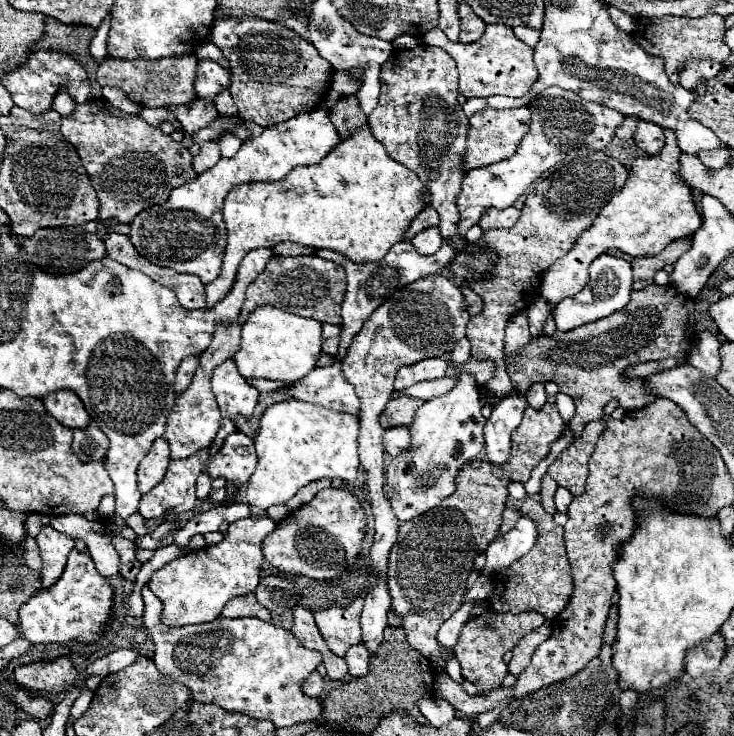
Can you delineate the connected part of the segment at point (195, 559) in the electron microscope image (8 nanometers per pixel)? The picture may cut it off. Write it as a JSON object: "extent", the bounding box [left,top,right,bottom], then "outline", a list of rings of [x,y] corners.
{"extent":[149,515,277,627],"outline":[[[267,515],[247,517],[243,521],[231,523],[221,543],[177,557],[159,571],[155,571],[149,579],[149,589],[163,601],[163,623],[167,627],[211,623],[221,615],[223,605],[231,597],[255,591],[263,563],[261,541],[275,527],[277,523]]]}

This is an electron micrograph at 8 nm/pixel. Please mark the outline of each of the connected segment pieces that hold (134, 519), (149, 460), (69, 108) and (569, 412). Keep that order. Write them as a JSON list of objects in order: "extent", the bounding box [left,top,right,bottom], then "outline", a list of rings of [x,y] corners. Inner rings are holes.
[{"extent":[127,513,147,535],"outline":[[[133,513],[127,519],[127,525],[137,533],[137,535],[147,535],[147,527],[145,527],[145,519],[141,517],[141,513]]]},{"extent":[137,437,171,493],"outline":[[[159,437],[157,441],[153,441],[147,457],[139,463],[137,469],[141,493],[149,493],[153,487],[157,487],[163,481],[169,463],[171,463],[169,443],[163,437]]]},{"extent":[53,91,75,117],"outline":[[[59,91],[55,101],[53,101],[53,107],[61,117],[69,117],[73,113],[73,109],[75,109],[75,101],[65,91]]]},{"extent":[557,393,575,421],"outline":[[[559,393],[557,395],[557,409],[559,409],[559,415],[565,419],[565,421],[571,421],[571,417],[573,417],[573,409],[575,409],[575,405],[573,405],[573,401],[571,401],[571,397],[569,395],[563,395],[563,393]]]}]

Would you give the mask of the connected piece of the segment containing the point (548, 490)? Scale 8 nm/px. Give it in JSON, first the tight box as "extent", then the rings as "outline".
{"extent":[541,475,559,515],"outline":[[[549,475],[543,477],[543,481],[541,481],[541,505],[543,505],[543,509],[545,509],[547,513],[551,513],[551,515],[557,513],[555,501],[553,501],[553,495],[555,495],[557,487],[559,487],[557,481],[553,481]]]}

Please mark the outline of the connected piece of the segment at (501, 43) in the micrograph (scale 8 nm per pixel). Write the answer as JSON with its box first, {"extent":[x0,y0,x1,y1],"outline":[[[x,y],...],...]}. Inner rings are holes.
{"extent":[423,25,537,97],"outline":[[[487,25],[485,33],[477,43],[451,43],[445,33],[435,27],[423,35],[423,43],[443,47],[457,63],[459,69],[459,93],[465,97],[489,97],[509,95],[523,97],[537,81],[537,69],[533,63],[533,49],[515,37],[509,25]]]}

